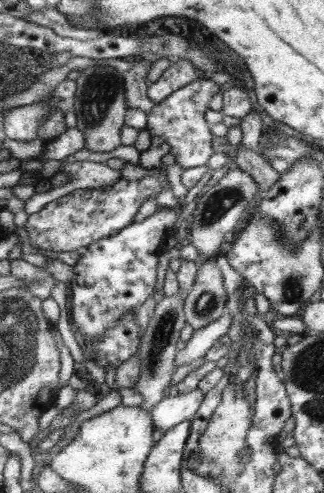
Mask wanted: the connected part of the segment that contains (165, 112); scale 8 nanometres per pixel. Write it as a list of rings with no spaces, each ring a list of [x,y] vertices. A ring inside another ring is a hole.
[[[197,79],[195,82],[172,92],[162,102],[155,103],[147,113],[147,131],[152,137],[162,138],[170,146],[169,156],[165,161],[180,164],[186,170],[206,165],[212,155],[212,132],[204,120],[208,102],[214,94],[218,95],[221,87],[212,80]]]

